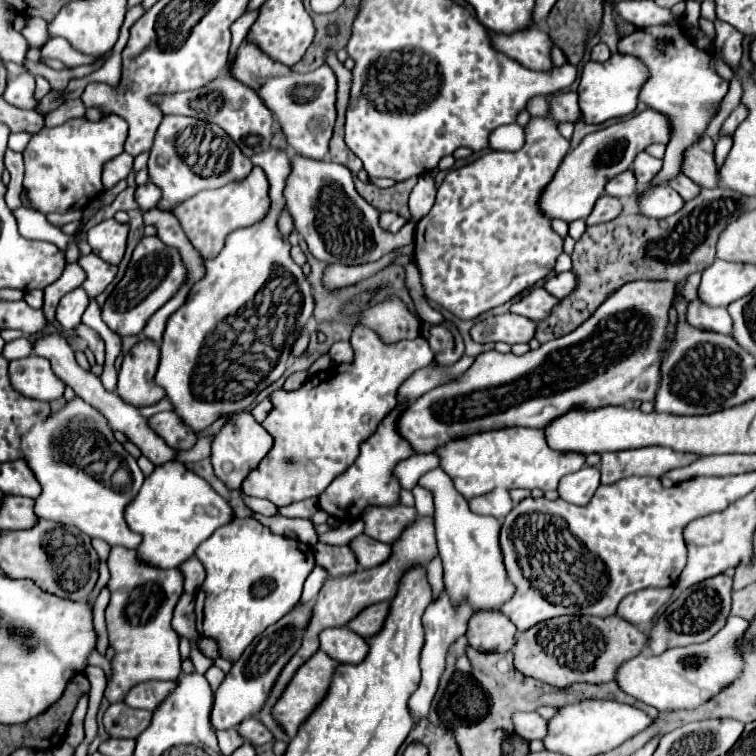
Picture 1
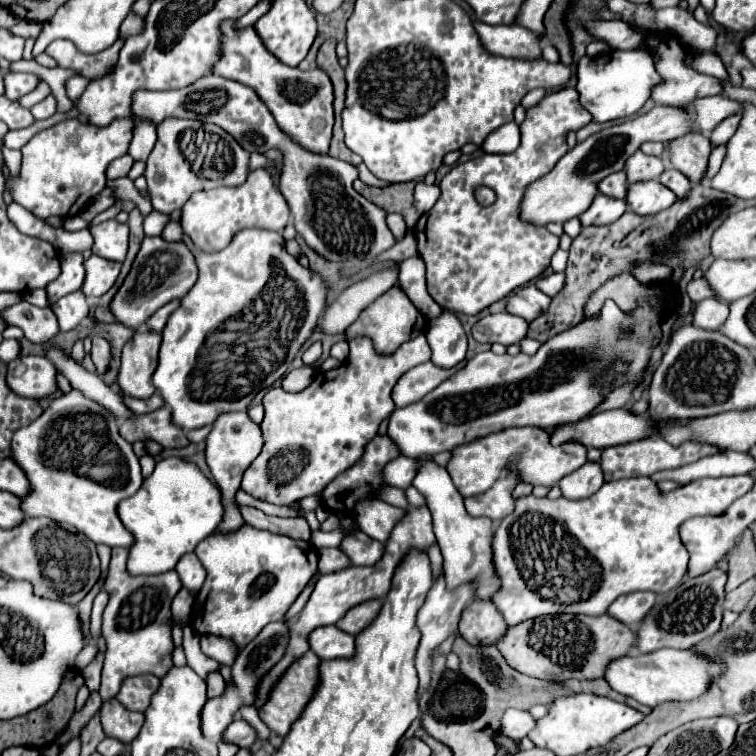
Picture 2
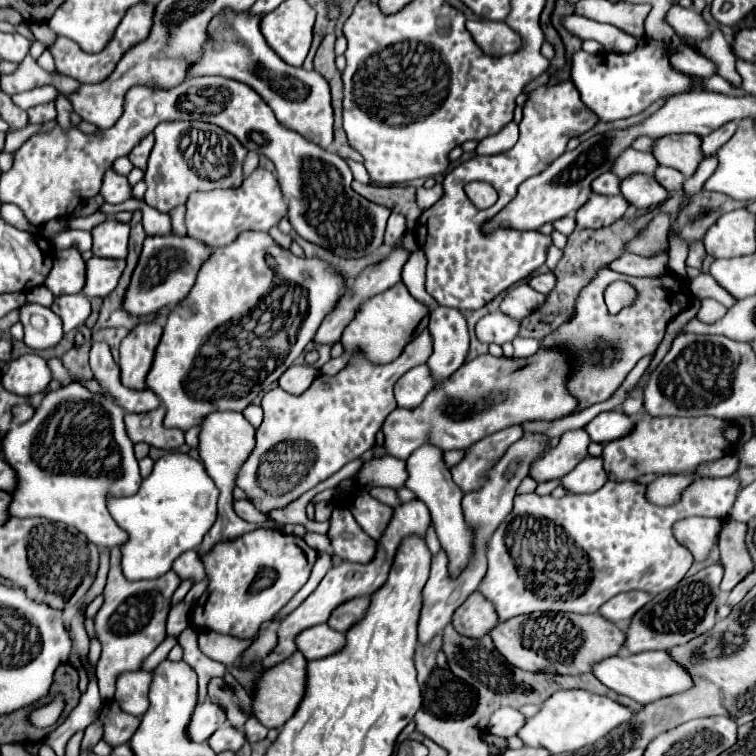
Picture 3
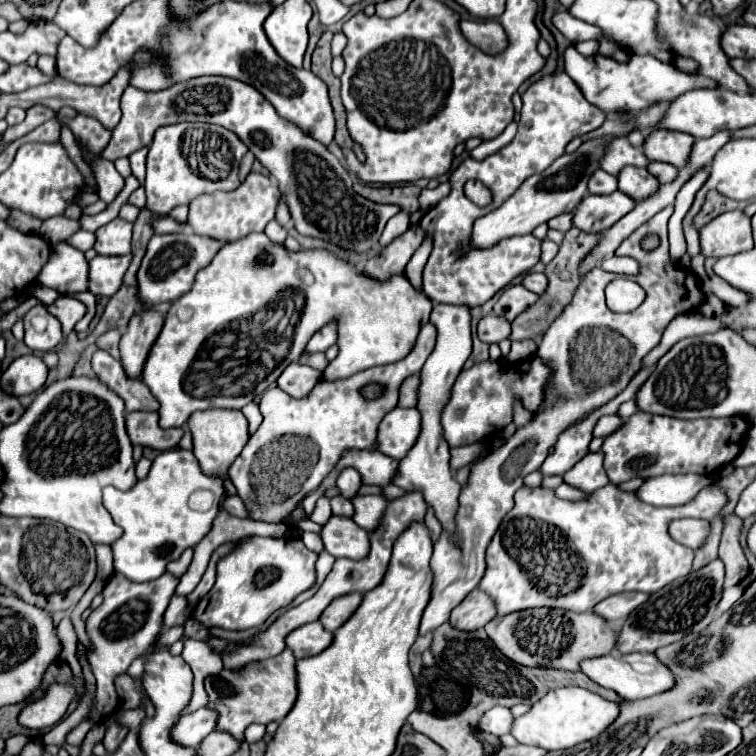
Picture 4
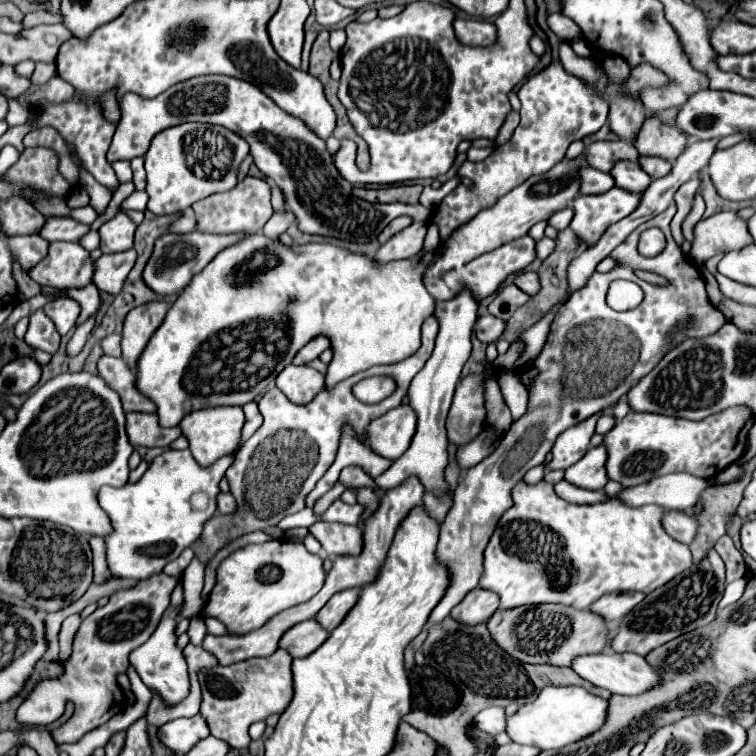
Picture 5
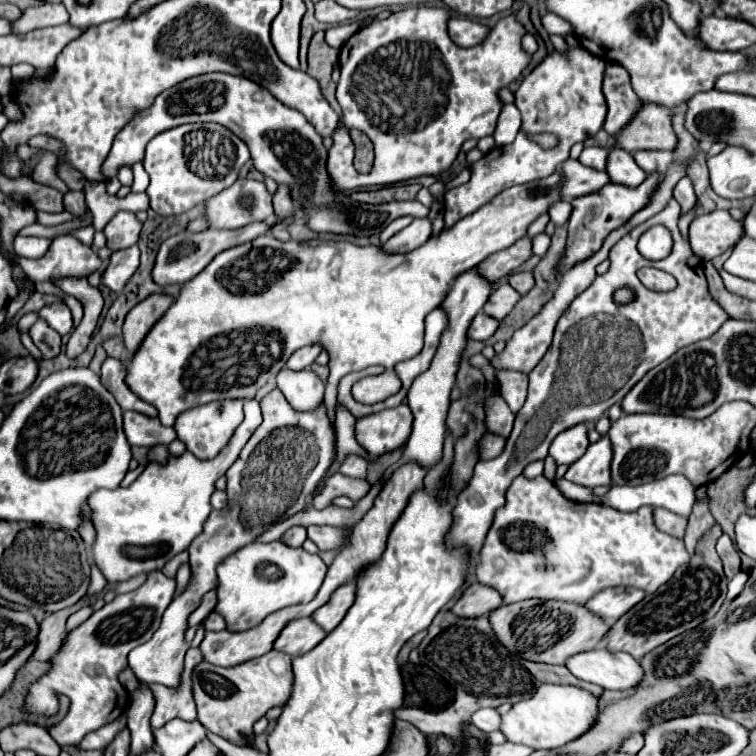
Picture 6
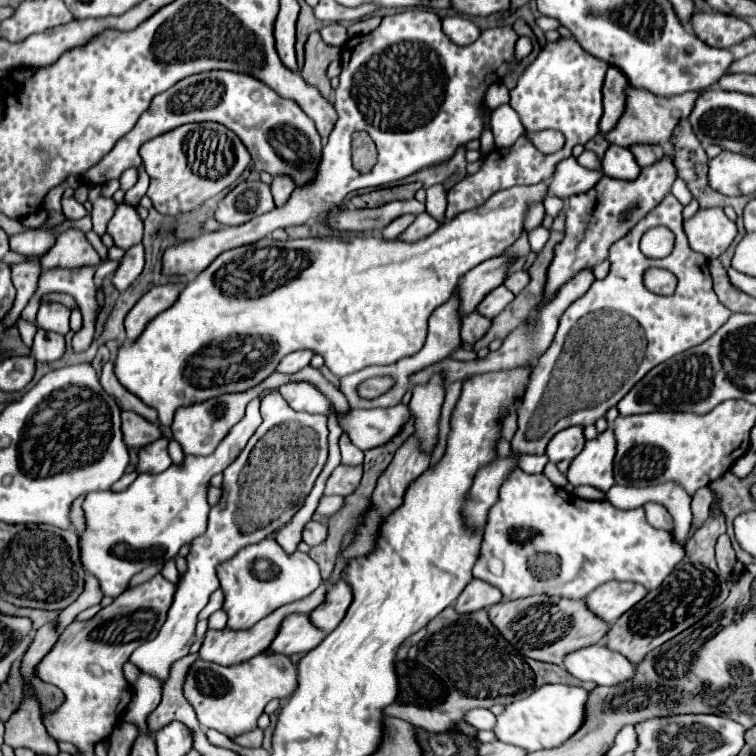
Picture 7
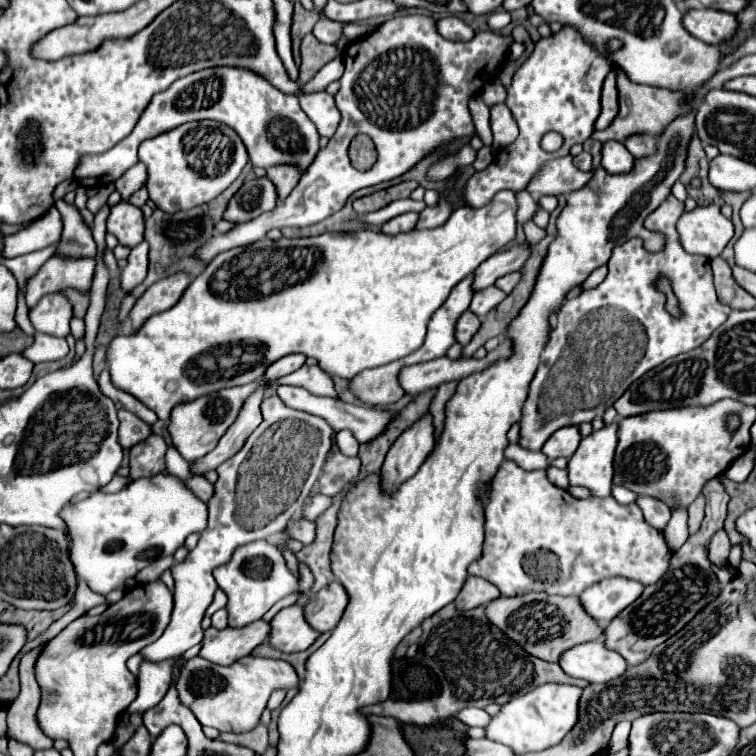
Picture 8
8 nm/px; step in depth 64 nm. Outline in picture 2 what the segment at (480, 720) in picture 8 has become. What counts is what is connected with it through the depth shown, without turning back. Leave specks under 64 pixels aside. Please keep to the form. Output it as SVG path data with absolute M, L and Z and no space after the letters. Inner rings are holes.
M510 708L504 712L502 716L502 730L500 734L506 734L510 738L526 738L528 732L532 732L532 728L536 728L536 718L532 718L530 712L526 710L516 710L516 708Z

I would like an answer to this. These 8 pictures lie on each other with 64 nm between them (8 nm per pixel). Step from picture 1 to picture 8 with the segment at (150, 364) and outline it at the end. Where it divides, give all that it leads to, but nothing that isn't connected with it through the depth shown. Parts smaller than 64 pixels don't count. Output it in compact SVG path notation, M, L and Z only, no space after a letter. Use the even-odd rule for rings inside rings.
M174 274L174 276L168 276L168 278L160 280L160 282L156 282L156 284L152 284L140 296L140 300L134 304L134 308L130 312L132 332L140 330L142 324L150 316L172 308L180 300L180 296L182 296L182 292L186 290L188 284L190 284L190 278L186 274Z

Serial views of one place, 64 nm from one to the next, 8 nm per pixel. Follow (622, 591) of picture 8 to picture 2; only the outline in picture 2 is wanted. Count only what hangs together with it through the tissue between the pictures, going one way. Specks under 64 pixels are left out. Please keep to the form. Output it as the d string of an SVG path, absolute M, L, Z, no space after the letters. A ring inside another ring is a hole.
M654 592L624 594L612 602L612 606L608 608L608 614L628 626L640 626L640 620L644 620L644 616L652 610L652 606L656 604L656 598L658 594Z

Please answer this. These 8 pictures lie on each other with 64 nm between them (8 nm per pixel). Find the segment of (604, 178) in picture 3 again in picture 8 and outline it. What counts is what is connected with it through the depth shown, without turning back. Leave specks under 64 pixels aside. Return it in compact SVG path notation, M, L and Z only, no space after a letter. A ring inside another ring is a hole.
M572 156L556 158L546 162L546 166L540 170L540 174L528 184L528 192L536 196L538 194L552 194L552 196L568 196L570 192L584 188L588 180L592 180L592 172L584 172L572 164Z

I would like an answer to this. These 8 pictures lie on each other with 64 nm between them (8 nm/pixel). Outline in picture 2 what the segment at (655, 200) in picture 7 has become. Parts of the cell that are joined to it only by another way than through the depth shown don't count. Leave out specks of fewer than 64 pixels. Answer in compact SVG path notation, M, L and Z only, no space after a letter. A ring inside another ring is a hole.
M598 194L592 202L592 206L588 208L588 212L584 212L580 216L582 226L604 226L604 224L612 224L614 220L618 220L626 210L626 202L624 200L616 200L616 198L608 198L604 194Z

